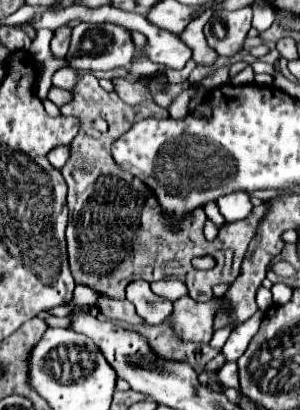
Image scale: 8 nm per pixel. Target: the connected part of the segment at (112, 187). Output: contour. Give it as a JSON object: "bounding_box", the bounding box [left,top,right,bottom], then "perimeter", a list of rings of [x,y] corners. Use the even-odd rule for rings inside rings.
{"bounding_box":[61,73,267,301],"perimeter":[[[89,73],[79,75],[71,95],[73,99],[61,107],[61,113],[79,117],[81,129],[70,143],[69,159],[63,165],[61,173],[69,187],[67,207],[71,221],[67,227],[67,251],[75,283],[89,285],[101,295],[123,299],[127,283],[137,277],[149,283],[175,277],[187,285],[191,299],[211,301],[213,285],[233,283],[239,275],[237,269],[241,267],[247,247],[267,213],[267,203],[253,207],[251,215],[243,221],[225,223],[213,243],[209,243],[203,235],[203,225],[207,221],[203,211],[191,215],[191,219],[187,219],[187,227],[183,227],[179,235],[163,231],[163,221],[159,215],[159,205],[155,203],[155,195],[151,195],[151,191],[143,187],[143,181],[135,179],[131,173],[123,173],[115,165],[111,157],[111,145],[131,127],[131,123],[139,119],[169,117],[167,109],[159,107],[151,99],[145,99],[139,105],[127,105],[117,95],[117,91],[107,93],[105,89],[101,89],[97,77]],[[99,121],[105,121],[107,129],[99,129]],[[197,255],[211,255],[217,265],[211,271],[197,271],[191,265],[191,259]]]}

